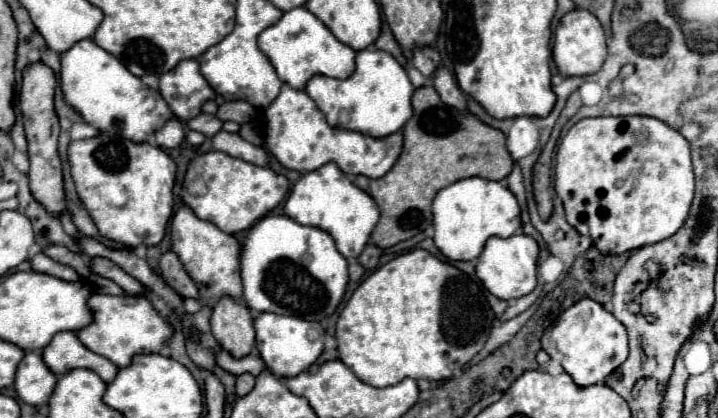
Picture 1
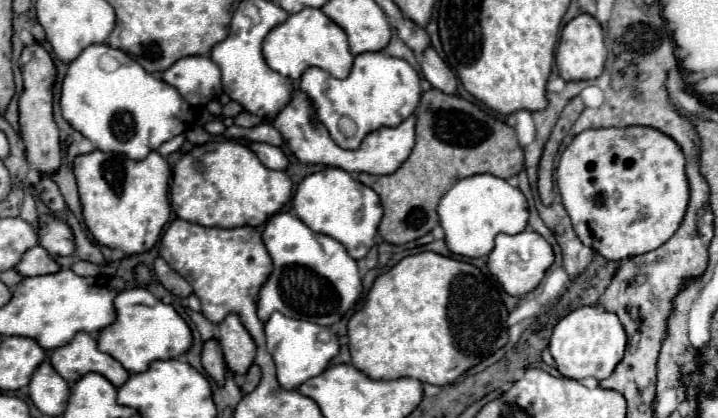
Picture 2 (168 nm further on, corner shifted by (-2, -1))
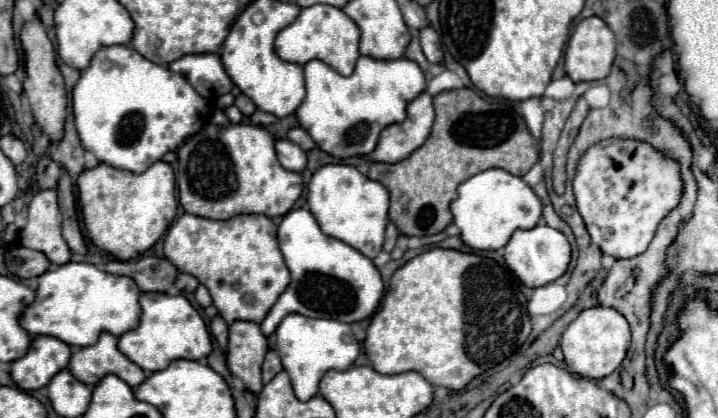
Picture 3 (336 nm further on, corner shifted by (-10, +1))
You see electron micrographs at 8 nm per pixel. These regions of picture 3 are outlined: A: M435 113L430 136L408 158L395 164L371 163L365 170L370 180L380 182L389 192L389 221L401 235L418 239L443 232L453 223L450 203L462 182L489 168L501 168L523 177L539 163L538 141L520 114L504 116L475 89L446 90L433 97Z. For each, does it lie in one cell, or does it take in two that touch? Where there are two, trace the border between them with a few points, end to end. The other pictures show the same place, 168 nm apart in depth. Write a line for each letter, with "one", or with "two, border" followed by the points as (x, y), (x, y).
A: one

